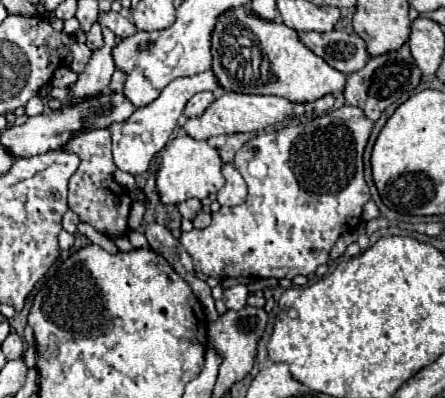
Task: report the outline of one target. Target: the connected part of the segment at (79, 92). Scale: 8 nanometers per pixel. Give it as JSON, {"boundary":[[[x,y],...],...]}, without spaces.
{"boundary":[[[103,27],[103,37],[105,37],[105,45],[101,49],[93,51],[85,71],[69,87],[71,103],[81,103],[83,99],[93,99],[95,95],[103,93],[111,81],[111,75],[115,71],[115,65],[111,59],[111,49],[117,45],[117,39],[107,27]]]}

